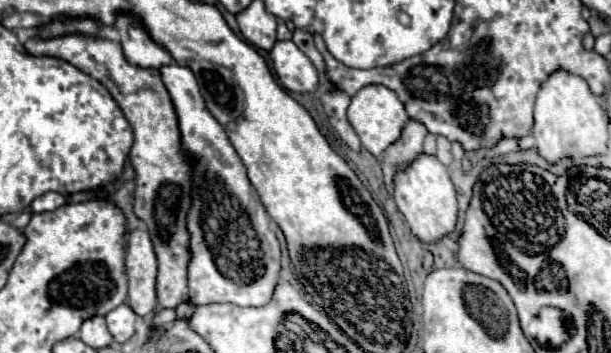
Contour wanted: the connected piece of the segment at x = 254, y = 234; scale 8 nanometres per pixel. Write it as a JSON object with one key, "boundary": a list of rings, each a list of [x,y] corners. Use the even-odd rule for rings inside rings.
{"boundary":[[[178,64],[164,66],[162,80],[170,90],[170,96],[174,102],[174,108],[178,114],[178,126],[182,134],[182,152],[188,156],[190,170],[192,170],[192,188],[190,188],[192,206],[186,218],[186,228],[190,236],[188,250],[192,254],[188,262],[190,300],[194,304],[230,302],[236,306],[264,306],[272,298],[274,286],[278,282],[278,272],[280,272],[280,244],[276,234],[268,228],[268,214],[254,186],[246,176],[246,168],[242,160],[238,158],[236,150],[232,150],[226,130],[206,110],[204,98],[200,94],[200,88],[192,70]]]}

